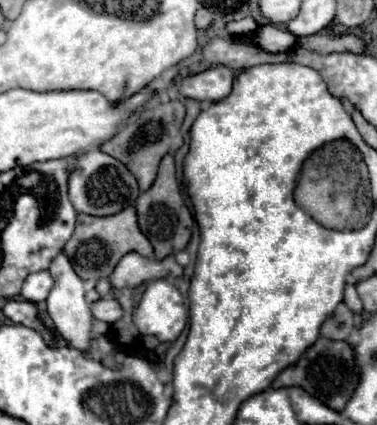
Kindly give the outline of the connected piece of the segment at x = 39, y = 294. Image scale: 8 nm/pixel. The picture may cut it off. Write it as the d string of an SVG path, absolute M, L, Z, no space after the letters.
M48 270L34 272L26 278L26 282L22 286L22 298L28 302L42 302L42 300L46 300L48 292L52 290L52 284L54 284L54 280Z

